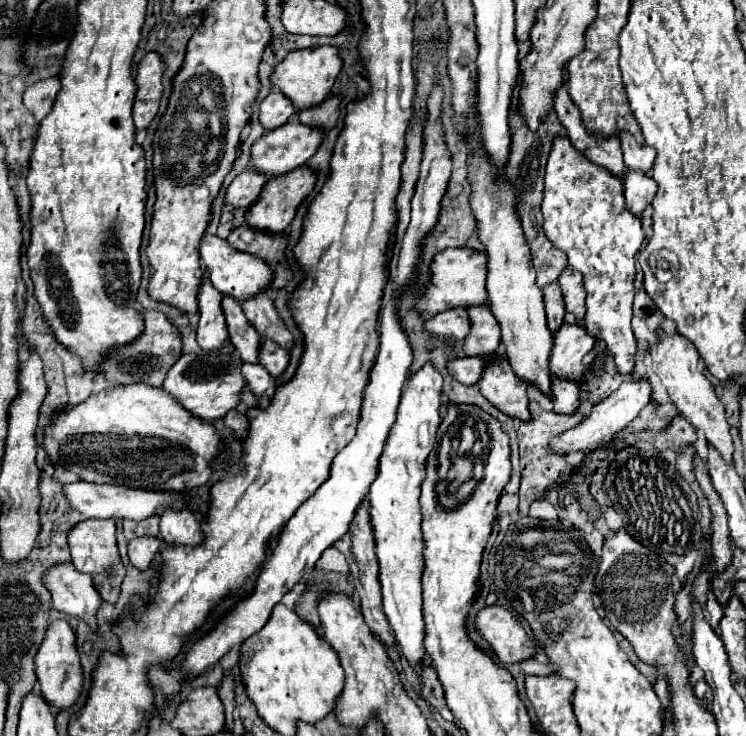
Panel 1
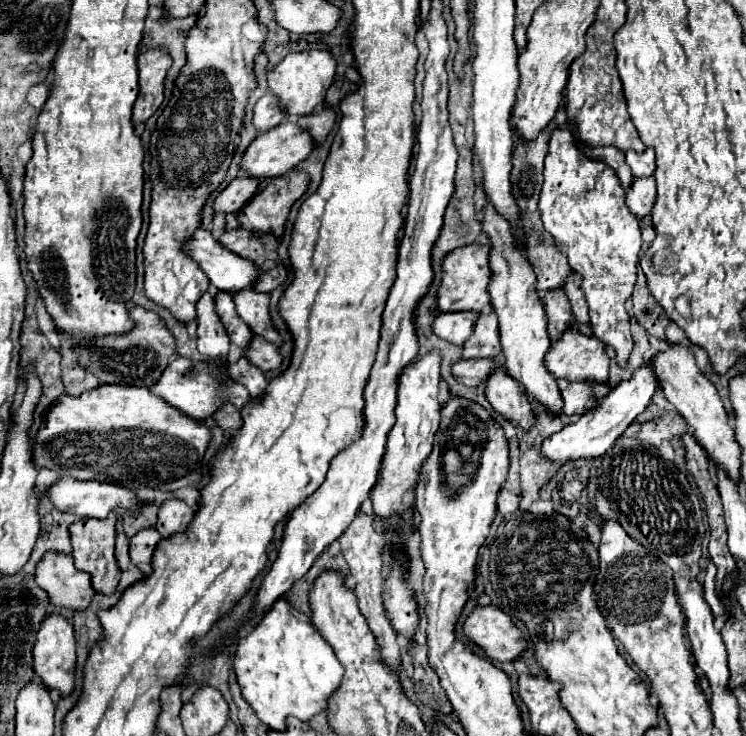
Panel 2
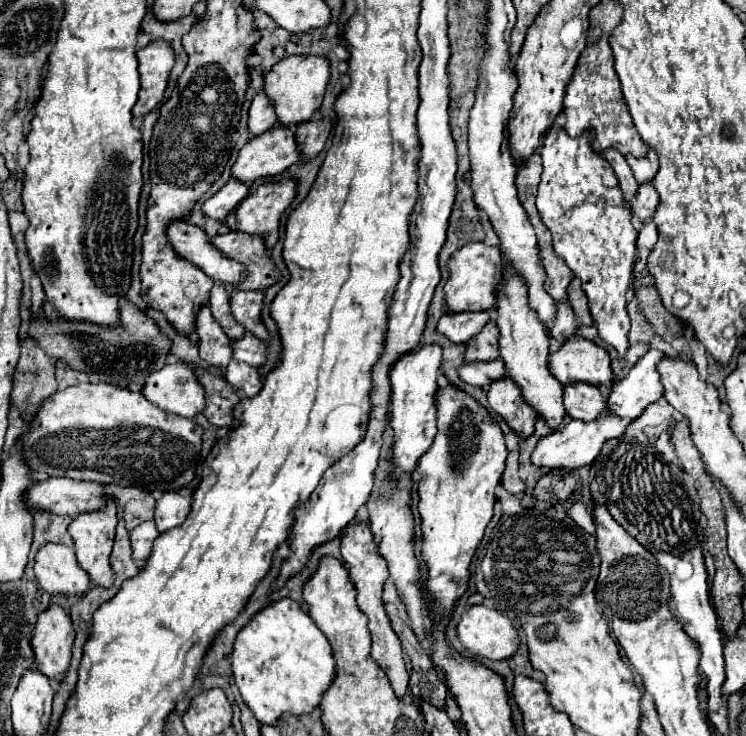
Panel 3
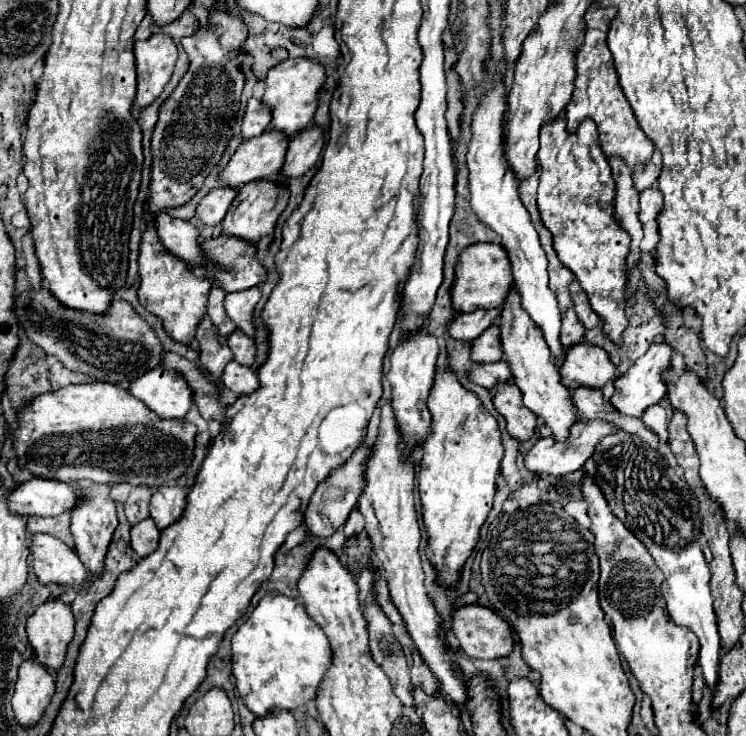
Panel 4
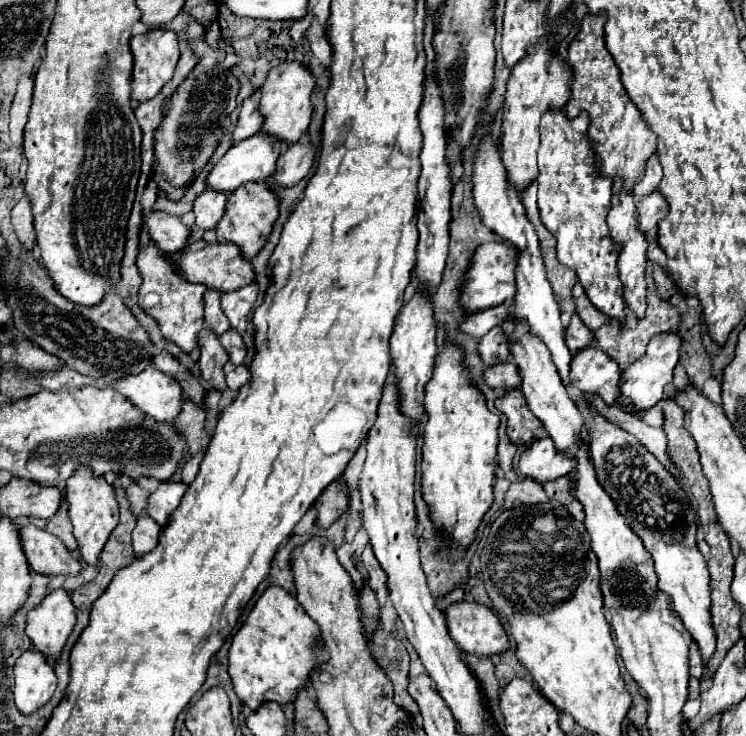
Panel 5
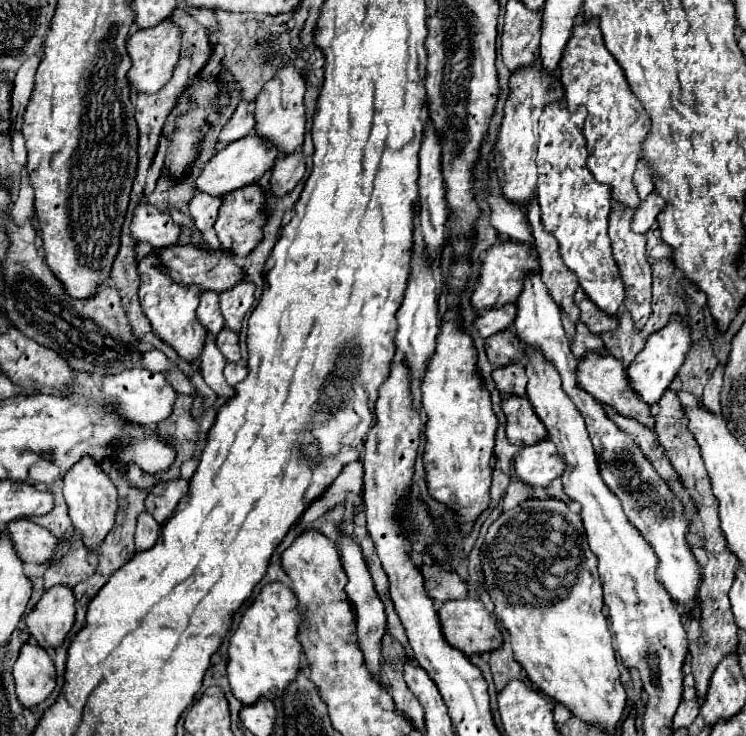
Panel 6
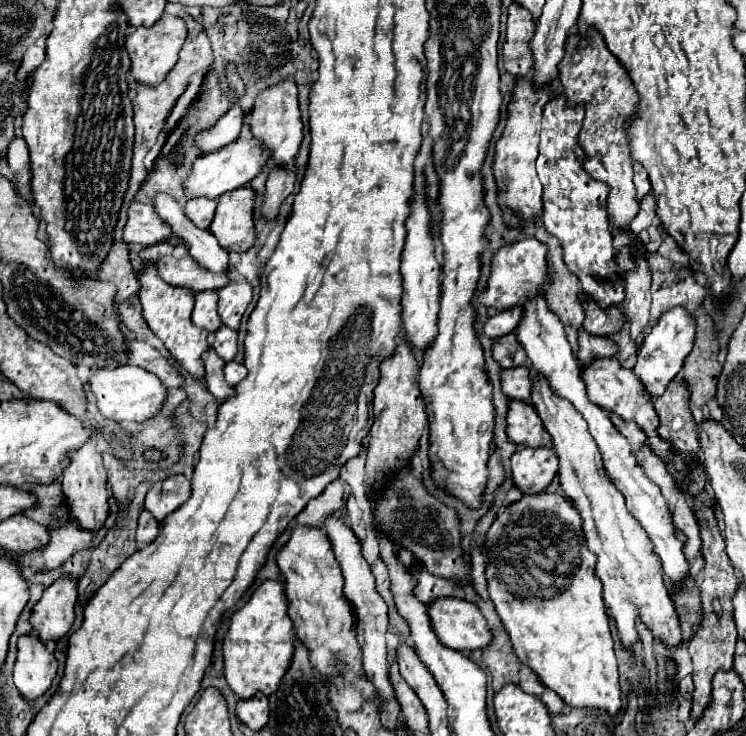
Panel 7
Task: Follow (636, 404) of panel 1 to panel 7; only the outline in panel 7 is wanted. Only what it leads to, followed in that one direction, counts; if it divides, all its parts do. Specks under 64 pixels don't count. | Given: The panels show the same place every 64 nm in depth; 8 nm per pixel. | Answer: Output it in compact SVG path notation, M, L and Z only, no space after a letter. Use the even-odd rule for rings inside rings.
M678 306L678 308L672 308L672 310L664 312L660 322L644 338L644 342L638 350L638 362L632 370L640 378L640 382L644 384L646 392L652 398L660 396L666 390L666 386L670 384L670 380L680 372L680 368L684 364L684 358L690 354L690 350L694 346L694 334L696 334L694 318L684 308ZM518 448L512 456L512 478L524 494L540 494L558 474L554 448Z

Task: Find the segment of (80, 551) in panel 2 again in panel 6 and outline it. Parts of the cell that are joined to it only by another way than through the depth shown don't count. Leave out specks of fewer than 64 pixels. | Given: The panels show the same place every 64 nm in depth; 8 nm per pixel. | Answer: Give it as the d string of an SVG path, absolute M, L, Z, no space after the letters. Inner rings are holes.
M84 456L80 462L76 462L68 474L64 476L64 498L70 508L70 518L74 522L74 528L82 534L84 546L92 552L102 544L106 534L112 530L118 510L118 494L110 478L104 474L102 466L96 464L92 458Z

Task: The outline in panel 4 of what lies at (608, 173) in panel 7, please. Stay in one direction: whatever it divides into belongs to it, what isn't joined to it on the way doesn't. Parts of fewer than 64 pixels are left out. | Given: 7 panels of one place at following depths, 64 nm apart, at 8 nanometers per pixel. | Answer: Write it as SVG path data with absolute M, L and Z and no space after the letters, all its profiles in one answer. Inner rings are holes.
M590 6L584 20L586 20L586 38L582 48L576 52L576 80L574 80L574 92L570 102L566 104L567 130L575 132L581 121L590 118L598 126L600 134L600 148L604 154L620 156L626 160L626 164L644 164L650 160L654 152L654 144L646 140L646 136L640 132L638 122L634 120L634 112L630 104L624 98L622 86L618 82L618 74L612 62L612 52L608 50L606 36L610 30L610 22L616 18L616 8L602 8L602 6Z

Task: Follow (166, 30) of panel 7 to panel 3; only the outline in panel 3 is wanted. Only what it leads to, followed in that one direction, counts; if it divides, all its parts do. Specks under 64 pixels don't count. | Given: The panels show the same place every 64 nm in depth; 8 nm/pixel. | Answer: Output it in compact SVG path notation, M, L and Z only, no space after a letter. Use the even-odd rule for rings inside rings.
M156 40L138 52L138 72L140 72L140 94L132 108L134 118L142 118L152 112L164 96L168 74L174 66L174 52L168 42Z

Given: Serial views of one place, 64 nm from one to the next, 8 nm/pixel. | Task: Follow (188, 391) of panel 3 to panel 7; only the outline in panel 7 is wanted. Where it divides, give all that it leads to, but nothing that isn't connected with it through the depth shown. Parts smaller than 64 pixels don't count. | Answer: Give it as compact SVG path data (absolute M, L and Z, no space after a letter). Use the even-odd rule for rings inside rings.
M138 366L94 370L94 374L90 376L90 388L98 400L98 410L102 412L102 416L114 422L146 422L160 414L166 400L166 388L162 386L160 378Z

